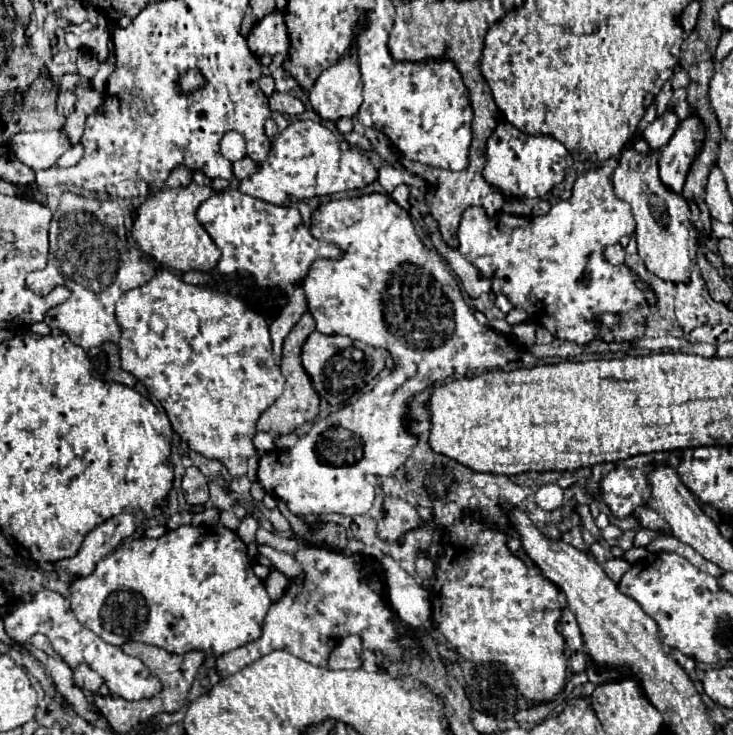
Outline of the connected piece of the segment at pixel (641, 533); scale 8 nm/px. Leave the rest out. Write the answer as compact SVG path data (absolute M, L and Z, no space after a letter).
M640 528L638 532L636 532L636 538L634 538L634 546L648 546L654 538L658 538L660 536L660 532L656 532L656 530L648 530L648 528Z

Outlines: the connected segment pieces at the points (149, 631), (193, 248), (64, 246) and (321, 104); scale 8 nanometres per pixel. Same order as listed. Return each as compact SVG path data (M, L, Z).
M182 525L176 530L168 532L166 536L158 538L158 540L150 540L150 538L130 538L130 540L126 540L120 548L116 548L114 552L104 556L104 560L100 560L100 564L96 564L96 568L90 576L82 576L70 586L70 598L68 600L70 600L70 608L76 616L76 620L80 620L80 624L88 626L94 634L98 634L104 642L108 642L112 646L122 646L128 640L138 640L138 642L144 642L144 644L164 648L170 654L186 654L190 650L200 650L206 656L220 656L220 654L226 654L226 652L230 652L230 650L234 650L242 644L248 644L248 642L256 640L260 636L262 620L264 620L264 616L268 612L268 606L272 602L266 594L266 588L264 588L262 580L254 576L252 562L250 562L246 550L240 544L240 538L232 530L228 530L224 526L198 528L198 526L193 525Z
M196 184L156 190L154 196L148 198L140 208L138 218L134 220L134 226L132 226L132 238L148 256L152 256L160 264L168 264L176 272L214 270L220 260L220 250L194 218L194 210L208 196L210 196L210 190Z
M62 194L60 196L60 202L58 202L58 208L54 210L54 216L52 216L52 224L50 224L50 254L52 254L52 260L48 262L48 266L44 270L38 270L38 272L32 272L26 276L26 286L40 294L40 292L50 292L56 284L64 284L72 290L72 296L52 308L44 322L52 328L52 330L60 330L64 332L72 344L88 350L92 346L100 346L102 342L118 342L120 338L120 328L118 328L118 322L116 322L116 316L114 316L114 304L116 300L120 298L122 292L134 288L134 286L140 286L140 284L146 284L152 276L154 276L154 268L152 264L148 262L148 258L128 242L126 238L126 228L124 228L124 210L120 206L118 200L98 200L98 198L88 198L88 196L78 196L78 194Z
M344 56L328 66L308 94L312 108L324 120L336 122L338 118L354 118L362 104L358 64L354 56Z

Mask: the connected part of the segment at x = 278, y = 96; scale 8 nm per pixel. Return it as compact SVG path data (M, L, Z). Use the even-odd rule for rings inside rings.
M272 92L272 96L268 96L268 106L270 110L286 112L292 116L300 116L304 112L304 104L286 92Z

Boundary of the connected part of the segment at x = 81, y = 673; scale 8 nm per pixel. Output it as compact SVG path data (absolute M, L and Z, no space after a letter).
M86 664L72 668L72 672L74 672L74 684L82 690L92 692L92 694L96 694L100 690L100 686L104 684L104 680L94 670L90 670Z

